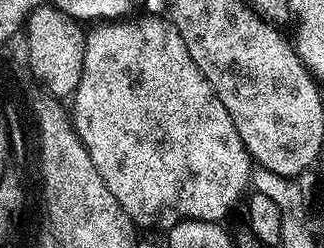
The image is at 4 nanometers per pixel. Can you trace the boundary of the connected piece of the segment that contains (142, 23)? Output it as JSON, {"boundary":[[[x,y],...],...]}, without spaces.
{"boundary":[[[164,16],[134,17],[104,20],[87,31],[82,80],[70,98],[72,127],[90,152],[98,176],[137,227],[167,232],[188,219],[223,223],[231,206],[249,189],[254,164],[248,149],[234,128],[230,112],[198,64],[190,60],[178,28]]]}

